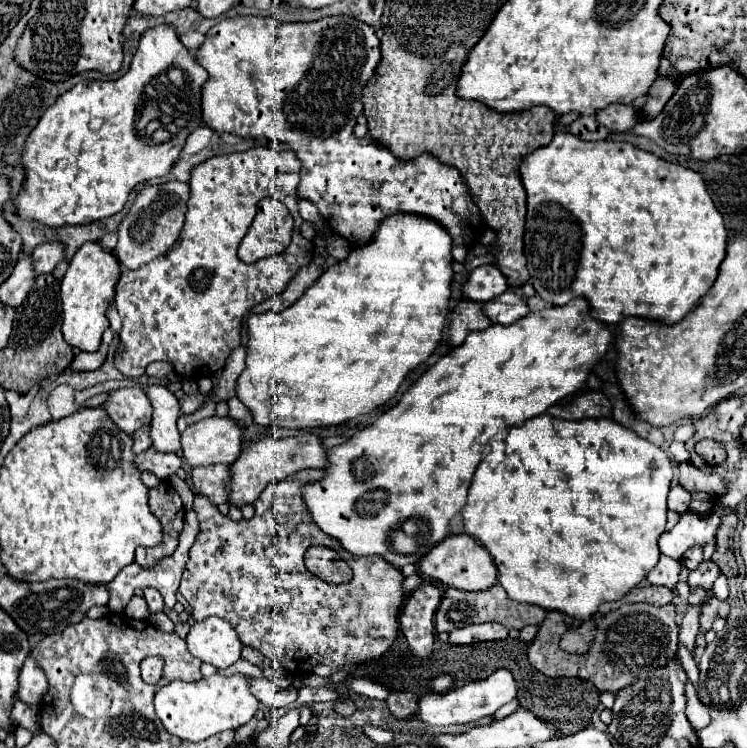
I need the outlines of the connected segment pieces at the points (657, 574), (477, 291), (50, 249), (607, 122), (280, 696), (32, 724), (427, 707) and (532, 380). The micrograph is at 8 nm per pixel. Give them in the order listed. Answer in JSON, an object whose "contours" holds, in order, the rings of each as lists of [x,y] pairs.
{"contours":[[[[661,555],[659,563],[647,575],[647,581],[651,585],[665,585],[665,587],[671,587],[673,589],[677,585],[677,581],[679,581],[679,567],[681,567],[679,561]]],[[[481,265],[469,275],[467,283],[463,285],[463,293],[471,301],[485,303],[507,291],[507,287],[507,277],[501,275],[497,265]]],[[[43,243],[43,245],[35,247],[35,251],[31,255],[35,261],[37,273],[51,273],[55,269],[55,265],[63,259],[63,247],[59,247],[59,243]]],[[[613,103],[611,107],[605,107],[603,111],[599,111],[595,117],[603,127],[607,127],[611,131],[629,131],[635,125],[633,105]]],[[[261,677],[261,679],[253,679],[251,681],[251,693],[267,707],[275,709],[275,707],[287,707],[291,703],[295,703],[297,699],[297,689],[295,687],[287,687],[287,689],[279,689],[275,687],[269,679]]],[[[16,700],[12,708],[10,718],[21,727],[35,732],[40,728],[40,714],[41,712],[38,706],[27,705],[22,701]]],[[[497,669],[491,677],[483,681],[467,683],[459,689],[453,689],[445,695],[429,693],[419,699],[419,711],[417,717],[429,725],[453,725],[453,723],[473,723],[483,717],[491,717],[499,707],[513,701],[517,695],[517,685],[513,675],[507,669]]],[[[583,297],[573,299],[571,303],[567,303],[563,307],[547,307],[543,311],[529,313],[523,319],[519,319],[519,321],[507,325],[507,327],[495,323],[495,325],[483,329],[483,331],[475,331],[475,333],[467,335],[463,345],[455,347],[449,355],[445,355],[433,367],[429,367],[421,375],[421,379],[399,399],[399,403],[393,405],[389,411],[385,411],[373,425],[357,431],[347,443],[327,451],[327,455],[329,455],[329,467],[325,469],[327,477],[323,477],[317,483],[311,483],[311,485],[303,487],[303,499],[305,499],[305,503],[307,503],[307,507],[309,507],[311,515],[313,515],[313,521],[327,535],[339,539],[343,549],[351,551],[353,555],[381,555],[391,565],[397,565],[397,567],[403,567],[407,563],[419,563],[419,559],[433,545],[437,545],[441,539],[447,537],[447,527],[449,527],[451,517],[463,509],[463,505],[467,501],[467,491],[469,491],[473,473],[475,473],[475,469],[477,469],[477,465],[479,465],[479,461],[483,457],[483,449],[485,449],[487,441],[491,437],[495,437],[499,431],[505,431],[505,429],[509,429],[513,425],[519,425],[525,419],[543,415],[551,405],[555,405],[555,403],[563,401],[563,397],[569,397],[575,391],[579,391],[585,385],[591,369],[607,355],[607,351],[613,345],[615,345],[615,327],[603,325],[595,317],[591,317],[591,309],[587,307],[587,299],[583,299]]]]}

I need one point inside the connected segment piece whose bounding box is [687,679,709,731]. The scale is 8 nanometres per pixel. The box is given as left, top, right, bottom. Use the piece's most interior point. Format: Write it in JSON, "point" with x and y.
{"point":[696,713]}

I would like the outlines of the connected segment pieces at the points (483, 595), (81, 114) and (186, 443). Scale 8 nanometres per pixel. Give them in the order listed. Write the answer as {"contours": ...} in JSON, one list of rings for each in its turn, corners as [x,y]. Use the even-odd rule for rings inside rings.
{"contours":[[[[497,583],[487,591],[479,591],[479,593],[465,593],[465,591],[455,591],[455,589],[445,589],[443,593],[443,601],[435,613],[435,629],[437,631],[453,631],[455,627],[463,627],[463,625],[471,625],[471,623],[485,623],[485,621],[497,621],[501,625],[505,625],[507,629],[523,629],[525,625],[541,625],[543,619],[547,615],[547,609],[537,607],[537,605],[523,605],[517,603],[513,599],[507,597],[507,591],[503,591],[503,587]],[[451,609],[461,609],[463,611],[463,621],[455,623],[449,619],[449,611]]],[[[157,25],[147,29],[123,77],[117,81],[81,79],[43,113],[37,127],[27,137],[27,147],[23,151],[27,179],[15,199],[17,213],[23,219],[37,219],[49,227],[87,225],[119,213],[127,205],[135,185],[163,177],[173,169],[185,147],[187,135],[203,125],[201,91],[207,79],[207,71],[181,43],[175,27]]],[[[209,417],[181,433],[185,461],[191,467],[233,463],[243,449],[243,425],[231,417]]]]}

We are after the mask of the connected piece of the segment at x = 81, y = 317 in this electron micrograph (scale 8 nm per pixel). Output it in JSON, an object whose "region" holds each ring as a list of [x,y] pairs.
{"region":[[[85,243],[69,263],[67,273],[61,279],[61,301],[63,301],[63,337],[69,345],[81,351],[97,351],[101,335],[109,327],[107,307],[113,305],[115,287],[121,277],[119,259],[99,243]]]}

